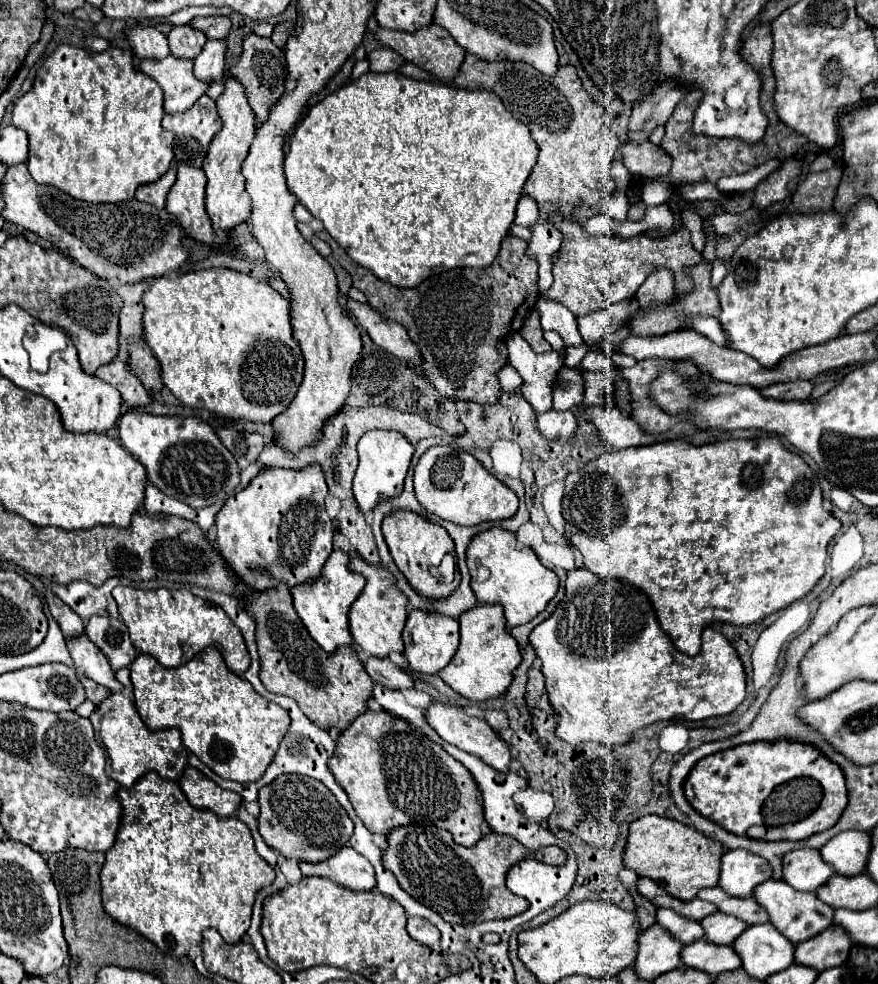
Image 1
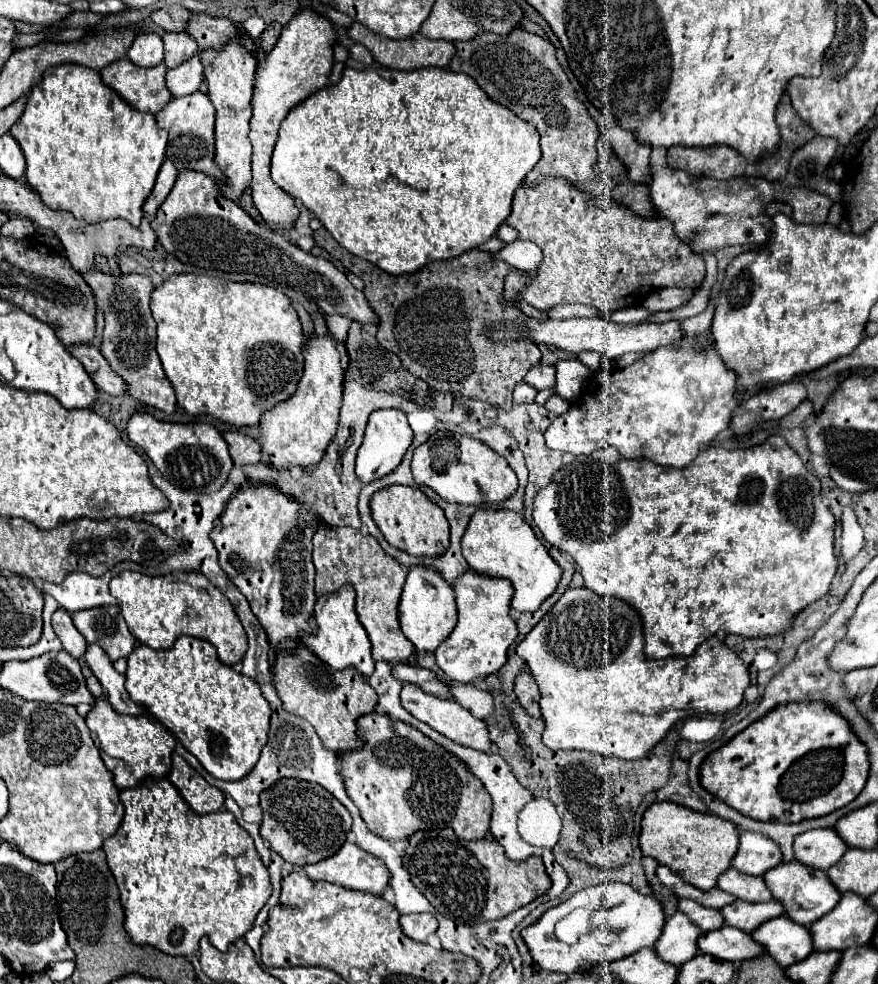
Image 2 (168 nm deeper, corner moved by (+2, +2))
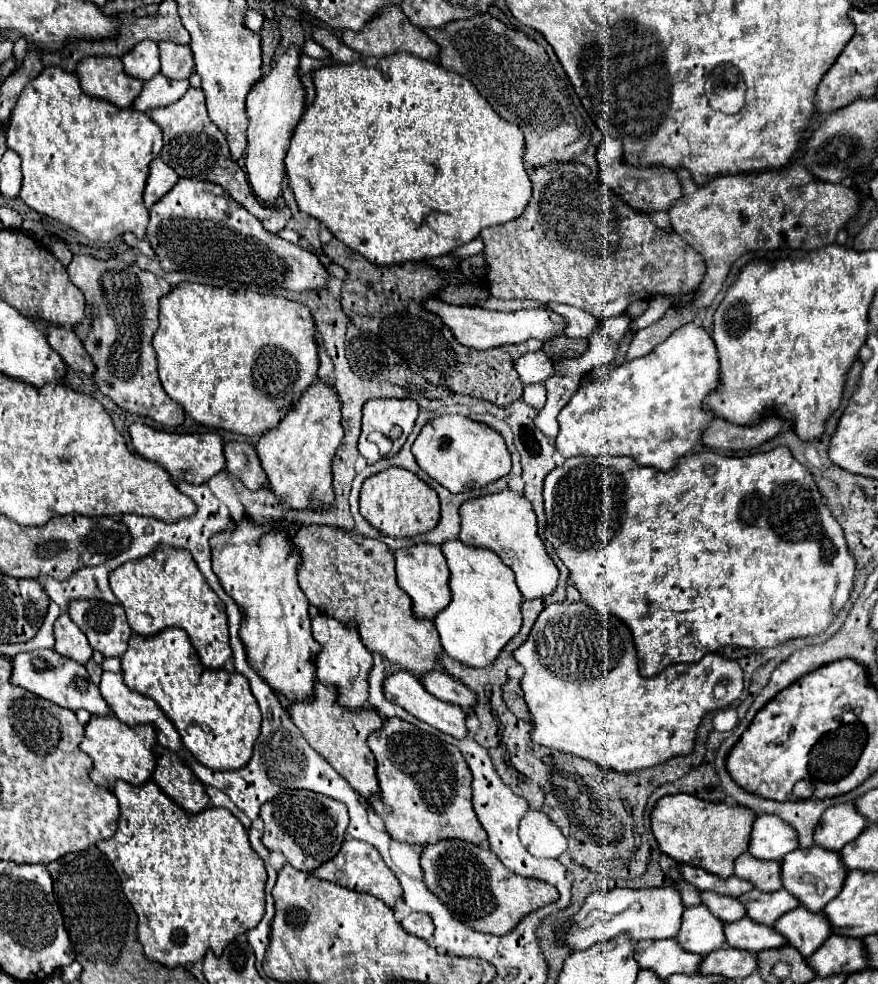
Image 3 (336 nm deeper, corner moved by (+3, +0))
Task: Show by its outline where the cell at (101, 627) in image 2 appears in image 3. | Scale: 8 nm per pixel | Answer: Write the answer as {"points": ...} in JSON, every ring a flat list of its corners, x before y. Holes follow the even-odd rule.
{"points":[[73,599,69,601,67,613,71,621,77,623,87,635,87,641,93,649,101,651,105,657,119,657,125,653,131,627,121,605,97,599]]}

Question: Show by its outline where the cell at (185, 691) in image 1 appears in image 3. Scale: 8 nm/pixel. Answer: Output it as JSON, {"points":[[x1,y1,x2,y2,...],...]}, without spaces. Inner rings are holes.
{"points":[[177,627,161,629,161,633,155,633,153,637,131,635,129,647,121,657,121,667,125,685,137,693,143,693,145,697,151,697,163,709,163,713,179,731,183,745,199,763,211,767,213,771,231,771,247,765,261,727,261,713,255,697,249,693,249,681,245,681,245,677,239,673,227,673,225,669,205,669,187,633]]}

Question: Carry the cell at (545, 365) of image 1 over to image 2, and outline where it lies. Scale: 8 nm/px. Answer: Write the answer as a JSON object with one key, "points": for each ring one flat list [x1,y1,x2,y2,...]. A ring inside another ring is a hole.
{"points":[[538,363,536,367,532,367,526,377,524,377,524,383,528,383,530,387,542,391,542,389,548,389,548,387,554,387,554,375,556,375,556,369,552,365,542,365]]}

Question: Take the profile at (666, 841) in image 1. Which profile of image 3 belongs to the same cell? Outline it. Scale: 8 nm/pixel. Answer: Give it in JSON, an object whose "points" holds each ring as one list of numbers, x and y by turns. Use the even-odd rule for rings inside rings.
{"points":[[677,793,657,801,651,811,651,829,661,851,669,857,679,863,703,867,719,877,731,877,735,859,747,851,755,817,755,811,745,805,713,803,687,793]]}

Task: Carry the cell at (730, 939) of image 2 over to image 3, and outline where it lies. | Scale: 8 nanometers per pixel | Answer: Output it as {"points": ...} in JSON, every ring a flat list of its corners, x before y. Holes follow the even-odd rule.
{"points":[[749,917,725,925,727,945,759,953,763,949,775,949,785,945,785,937,769,925,761,925]]}

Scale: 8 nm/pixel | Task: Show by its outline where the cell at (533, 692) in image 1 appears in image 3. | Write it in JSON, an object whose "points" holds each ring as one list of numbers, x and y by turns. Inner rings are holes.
{"points":[[507,681,503,685,503,701,509,707,509,711,521,719,521,721,529,721,529,713,527,713,527,703,523,699,523,691,519,687,519,681]]}

